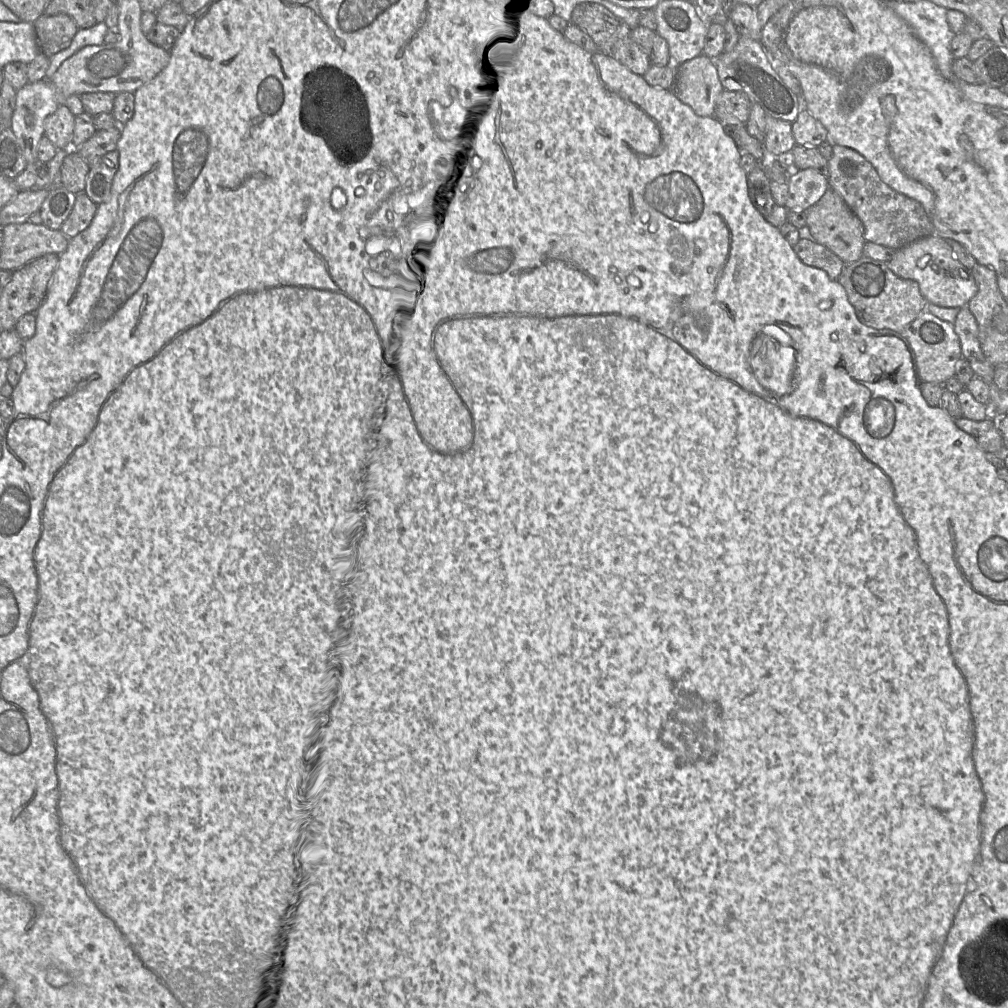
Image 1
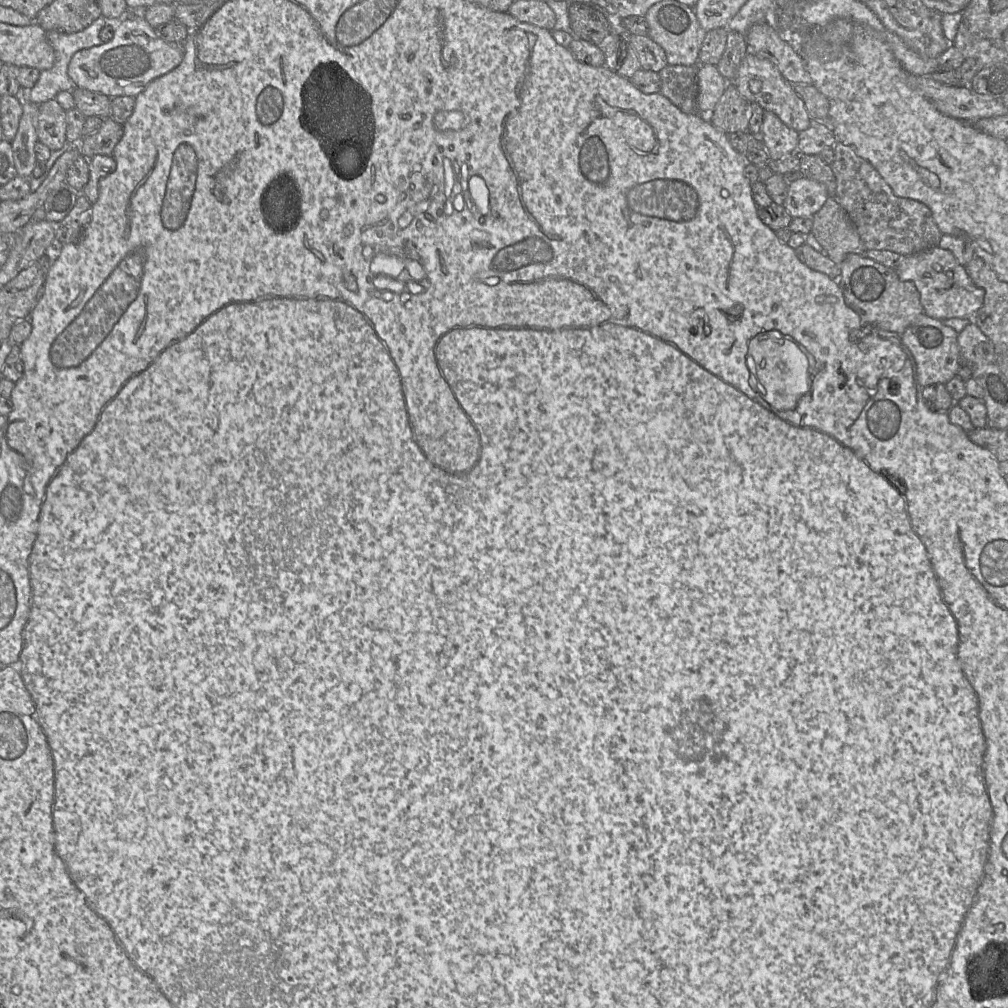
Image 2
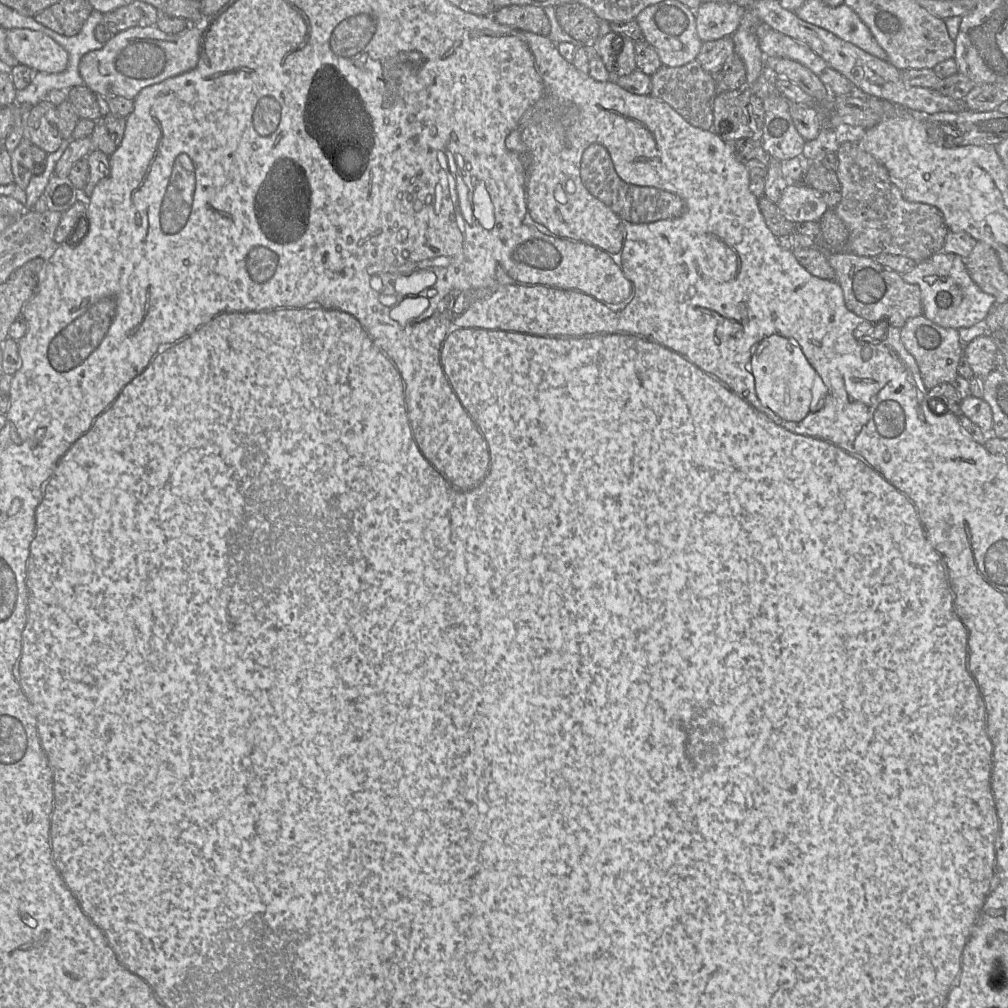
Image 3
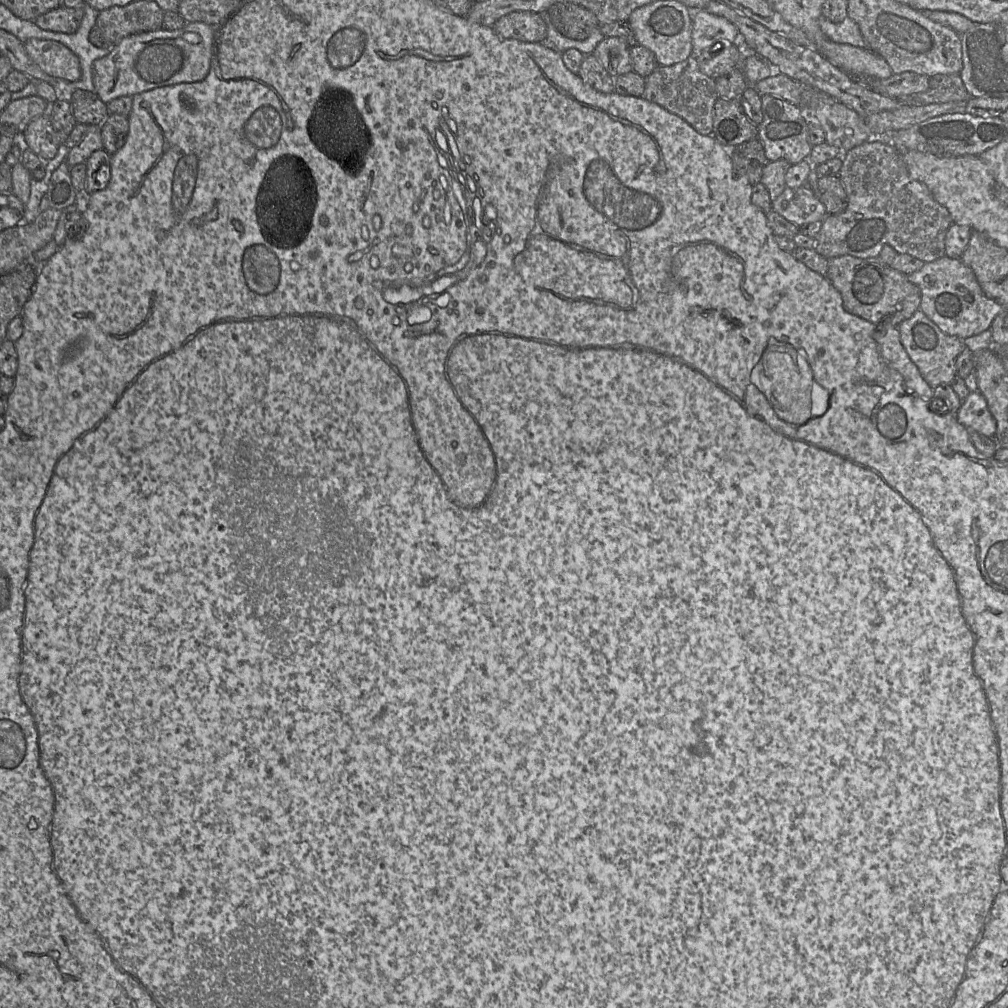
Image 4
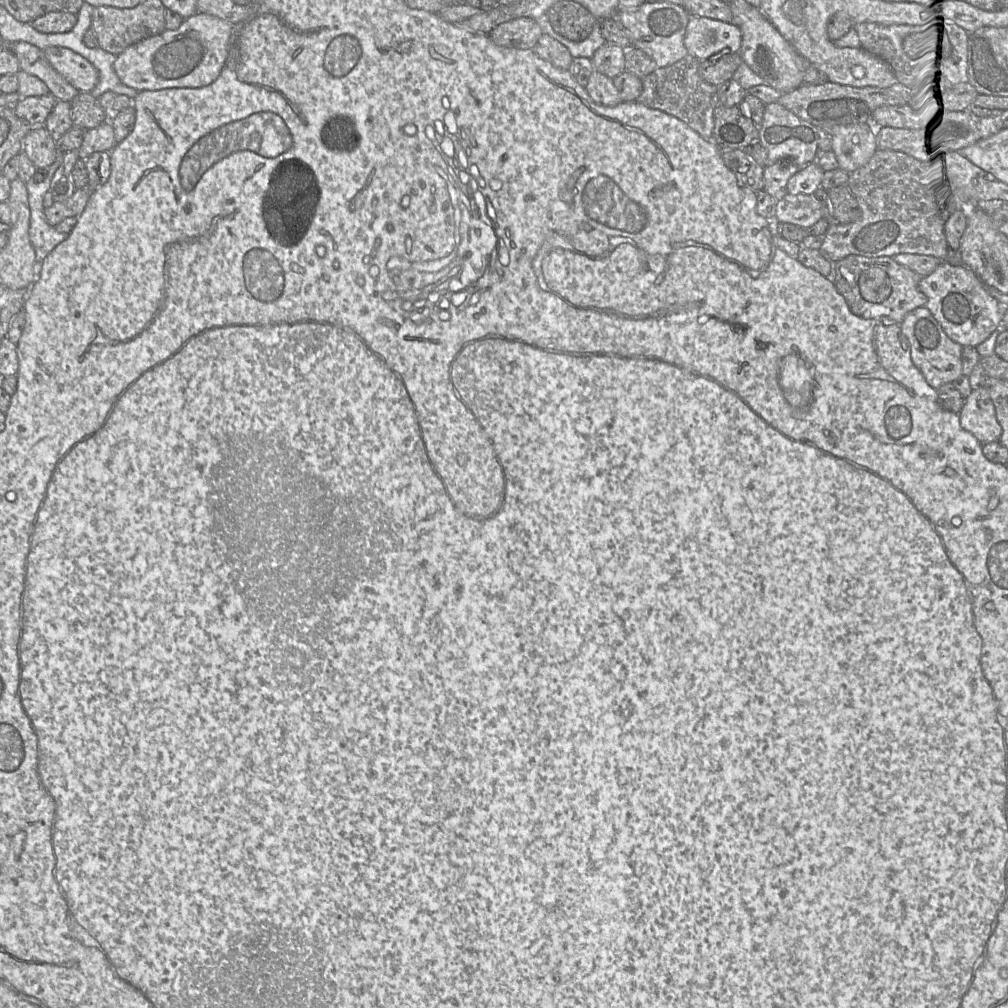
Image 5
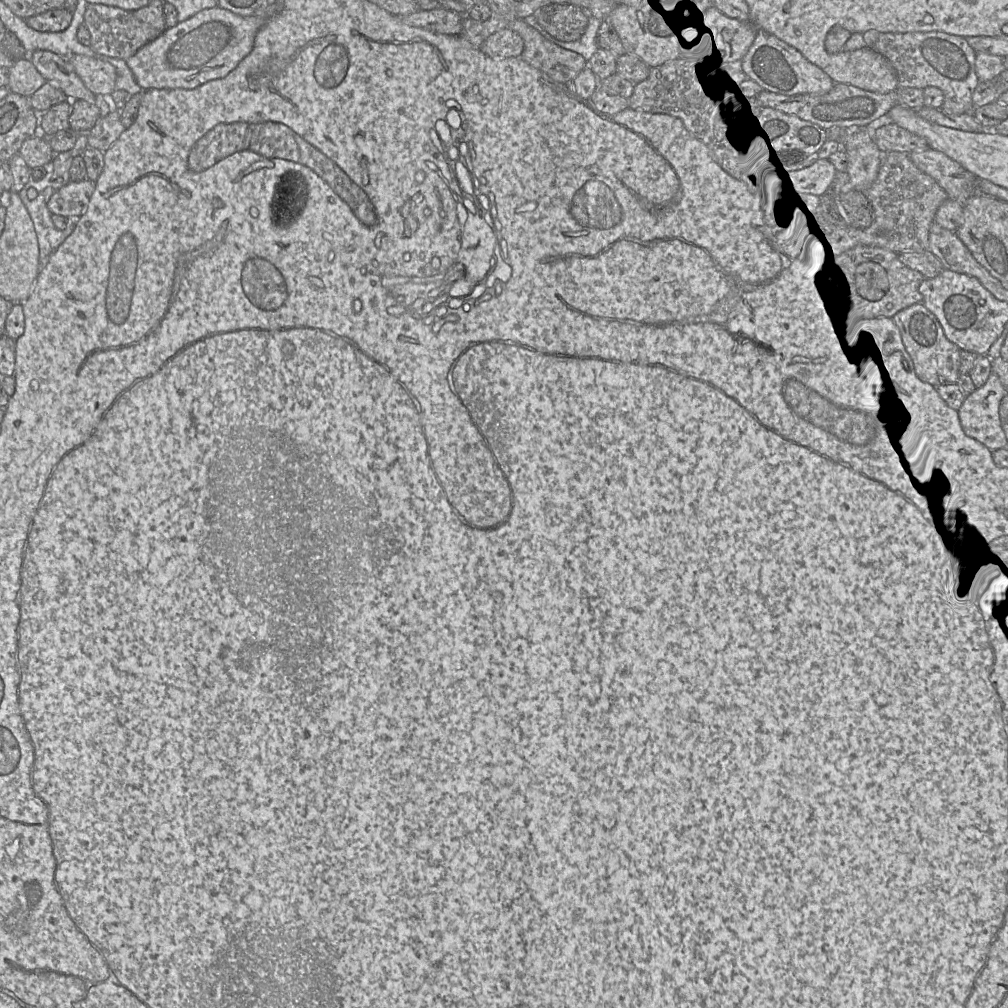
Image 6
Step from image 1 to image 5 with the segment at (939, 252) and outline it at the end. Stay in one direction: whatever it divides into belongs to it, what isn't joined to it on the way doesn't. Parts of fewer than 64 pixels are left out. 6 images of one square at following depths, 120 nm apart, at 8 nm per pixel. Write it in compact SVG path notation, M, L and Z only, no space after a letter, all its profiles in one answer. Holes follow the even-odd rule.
M943 260L928 276L921 277L919 290L927 297L927 308L945 334L962 347L977 347L1001 325L1006 306L988 292L985 284L968 267Z

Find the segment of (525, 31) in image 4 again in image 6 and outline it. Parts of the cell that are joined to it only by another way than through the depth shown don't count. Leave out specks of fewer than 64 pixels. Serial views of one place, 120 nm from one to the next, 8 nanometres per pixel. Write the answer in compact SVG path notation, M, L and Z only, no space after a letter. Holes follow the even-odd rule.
M506 27L486 38L480 50L493 58L520 57L524 50L524 41L517 32Z

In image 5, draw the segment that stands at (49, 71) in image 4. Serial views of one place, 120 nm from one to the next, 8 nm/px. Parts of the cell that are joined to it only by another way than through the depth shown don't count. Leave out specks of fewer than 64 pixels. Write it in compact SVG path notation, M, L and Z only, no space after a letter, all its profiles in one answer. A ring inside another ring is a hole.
M58 46L43 51L52 67L80 92L91 92L97 85L98 70L80 54Z

